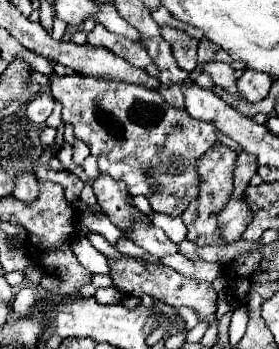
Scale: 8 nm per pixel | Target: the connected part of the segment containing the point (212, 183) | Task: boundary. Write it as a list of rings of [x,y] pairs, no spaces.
[[[218,144],[218,146],[214,146],[214,150],[210,150],[210,154],[204,154],[198,160],[198,176],[202,178],[202,194],[198,194],[198,202],[190,202],[190,210],[186,210],[186,214],[182,214],[182,220],[188,228],[186,238],[190,242],[194,242],[196,246],[222,242],[222,238],[218,234],[218,226],[216,226],[216,216],[224,208],[224,204],[230,200],[230,194],[232,194],[234,158],[236,158],[234,150],[230,150],[224,144]]]

